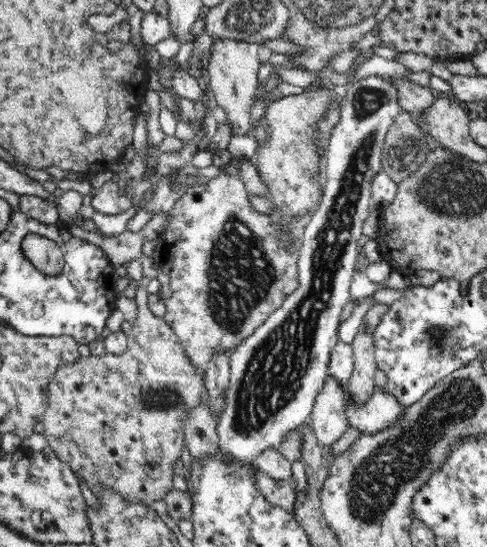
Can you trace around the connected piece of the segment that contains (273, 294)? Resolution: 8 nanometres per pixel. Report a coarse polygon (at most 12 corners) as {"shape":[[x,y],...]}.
{"shape":[[239,159],[155,241],[163,319],[204,374],[298,288],[302,227]]}

